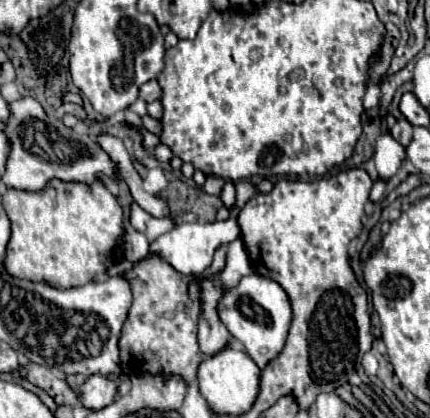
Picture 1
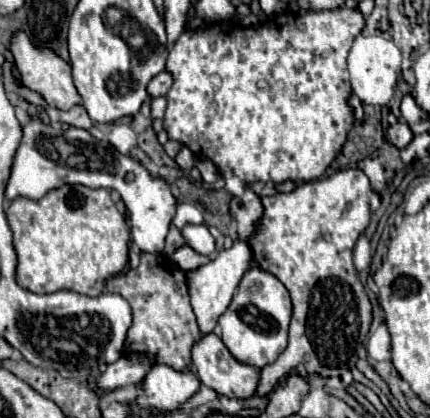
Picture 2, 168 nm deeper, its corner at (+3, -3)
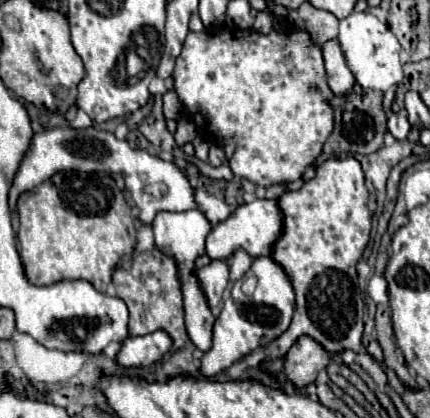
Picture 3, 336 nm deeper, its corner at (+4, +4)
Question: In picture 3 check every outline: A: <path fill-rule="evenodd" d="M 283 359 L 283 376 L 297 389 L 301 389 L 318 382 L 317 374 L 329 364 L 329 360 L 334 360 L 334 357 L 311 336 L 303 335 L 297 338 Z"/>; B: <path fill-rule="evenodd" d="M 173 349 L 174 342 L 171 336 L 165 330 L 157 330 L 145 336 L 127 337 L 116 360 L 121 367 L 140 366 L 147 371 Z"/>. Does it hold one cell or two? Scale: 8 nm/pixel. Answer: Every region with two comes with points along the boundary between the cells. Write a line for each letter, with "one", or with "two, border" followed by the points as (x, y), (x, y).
A: one
B: one

